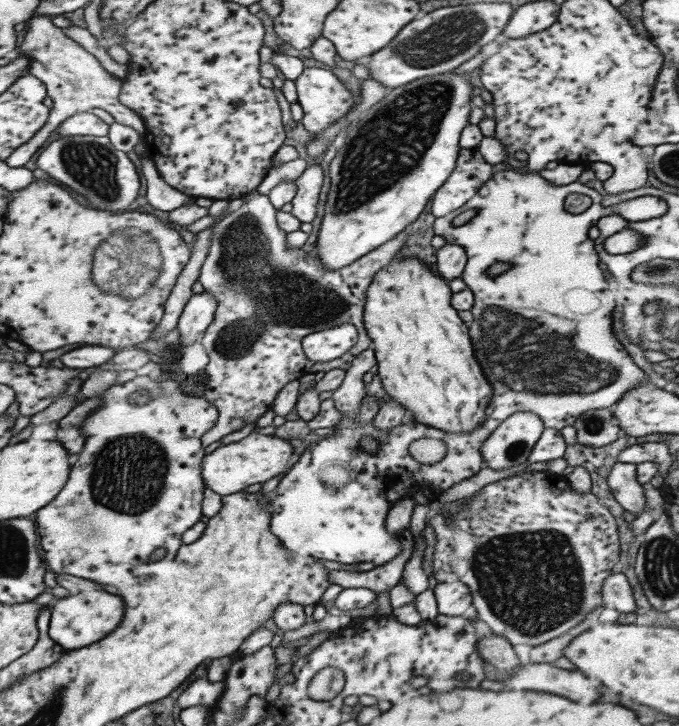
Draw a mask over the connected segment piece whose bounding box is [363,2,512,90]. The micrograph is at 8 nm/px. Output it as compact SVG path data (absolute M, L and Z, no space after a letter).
M478 2L434 9L422 18L405 24L391 42L364 59L369 79L391 90L425 76L449 72L480 52L481 46L493 42L495 36L502 34L511 15L511 6L505 2Z

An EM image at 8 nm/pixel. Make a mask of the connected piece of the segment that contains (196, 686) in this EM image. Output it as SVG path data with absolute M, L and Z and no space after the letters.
M203 675L197 680L192 680L189 687L185 688L185 691L176 699L175 704L180 709L197 705L213 708L221 693L223 693L223 682L209 682L206 675Z

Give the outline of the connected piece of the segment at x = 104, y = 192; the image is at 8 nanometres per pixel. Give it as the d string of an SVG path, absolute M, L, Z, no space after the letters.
M62 136L41 150L36 165L60 186L83 196L93 210L123 214L139 190L139 176L125 153L117 150L106 136Z

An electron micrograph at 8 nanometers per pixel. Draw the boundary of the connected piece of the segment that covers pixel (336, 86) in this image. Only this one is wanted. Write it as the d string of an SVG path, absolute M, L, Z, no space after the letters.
M307 67L294 80L296 90L296 102L302 108L303 128L316 136L323 132L330 124L339 120L354 104L353 96L349 90L335 77L331 71L317 67Z

